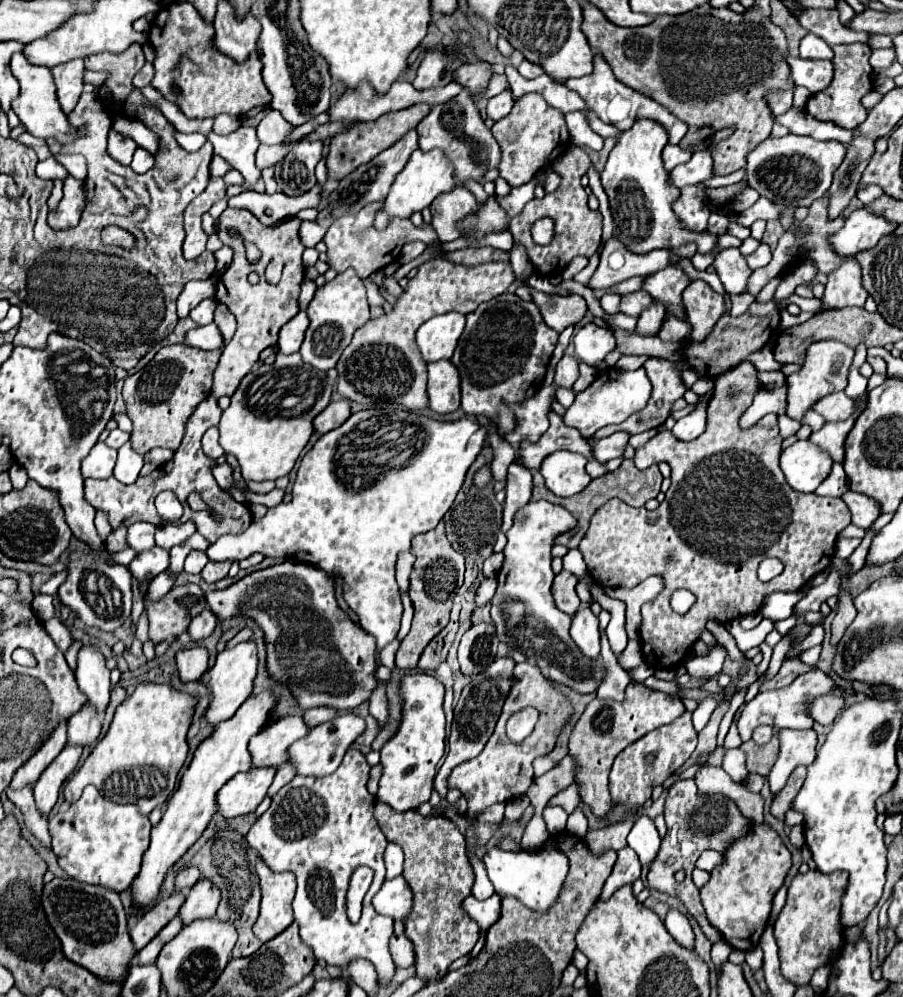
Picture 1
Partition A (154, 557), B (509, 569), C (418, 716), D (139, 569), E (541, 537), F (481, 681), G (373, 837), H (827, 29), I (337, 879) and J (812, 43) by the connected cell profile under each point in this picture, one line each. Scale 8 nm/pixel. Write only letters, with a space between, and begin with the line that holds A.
A D
B E
C
F
G I
H
J

